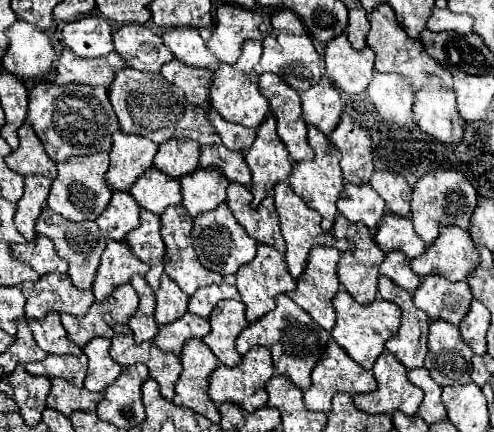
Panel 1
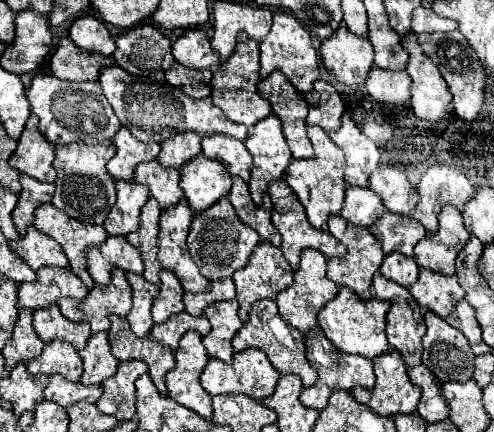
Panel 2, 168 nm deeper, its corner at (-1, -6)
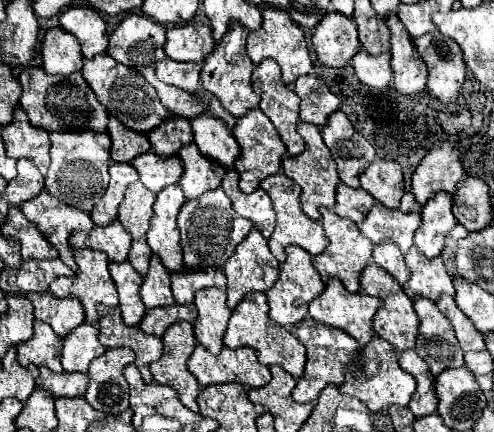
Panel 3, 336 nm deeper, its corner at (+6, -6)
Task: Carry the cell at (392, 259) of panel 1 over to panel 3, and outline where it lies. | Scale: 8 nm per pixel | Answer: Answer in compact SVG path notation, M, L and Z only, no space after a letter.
M383 240L381 244L377 244L373 248L371 260L373 260L373 264L377 264L385 272L389 272L401 286L407 282L409 272L407 272L407 266L405 266L405 258L391 240Z

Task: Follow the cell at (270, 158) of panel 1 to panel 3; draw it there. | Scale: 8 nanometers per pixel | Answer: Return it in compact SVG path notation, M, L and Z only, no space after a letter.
M251 110L243 118L237 120L233 128L233 136L241 146L241 156L235 162L235 170L239 172L239 188L245 194L251 194L259 188L259 182L271 174L277 174L281 168L281 160L285 156L285 144L281 142L279 132L273 128L269 118L261 110Z

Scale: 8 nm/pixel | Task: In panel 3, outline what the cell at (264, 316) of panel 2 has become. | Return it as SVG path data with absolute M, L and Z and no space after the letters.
M249 292L233 310L229 326L223 336L223 344L229 348L241 348L249 346L257 352L257 358L263 366L273 366L279 364L283 370L287 370L293 378L301 378L303 366L305 366L305 346L291 336L291 332L277 322L269 318L269 308L267 308L267 298L263 292Z

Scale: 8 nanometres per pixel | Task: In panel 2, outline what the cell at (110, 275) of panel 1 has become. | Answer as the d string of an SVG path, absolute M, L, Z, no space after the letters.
M108 236L104 244L96 248L88 248L86 252L86 262L88 262L88 272L92 274L94 282L98 284L108 284L110 282L110 272L114 266L142 274L144 264L140 250L122 236Z

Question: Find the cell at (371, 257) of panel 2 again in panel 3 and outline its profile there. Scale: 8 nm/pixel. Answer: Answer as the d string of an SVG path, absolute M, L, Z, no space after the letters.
M325 210L323 212L323 230L329 238L329 246L325 248L323 254L315 256L313 258L313 266L317 268L317 272L327 280L327 278L339 278L343 282L343 286L349 290L349 292L357 292L361 286L359 286L359 278L361 278L361 272L365 268L365 264L369 262L371 258L371 250L373 250L373 242L367 240L361 230L357 228L355 222L347 220L347 218L341 218L337 216L333 210Z

